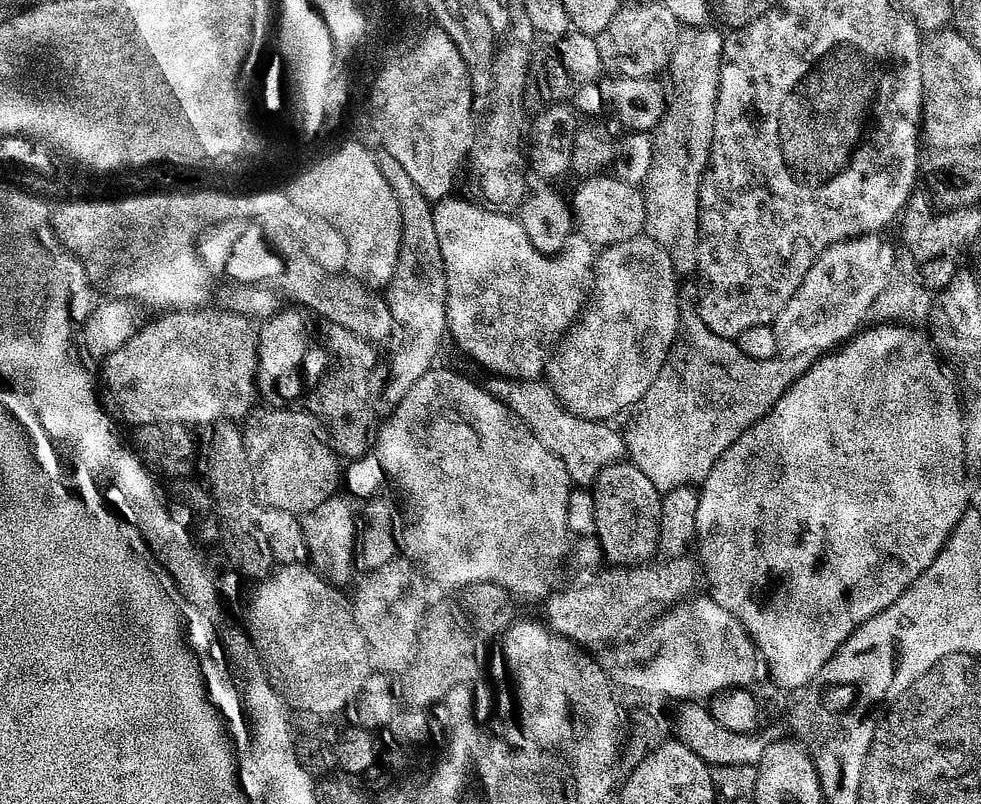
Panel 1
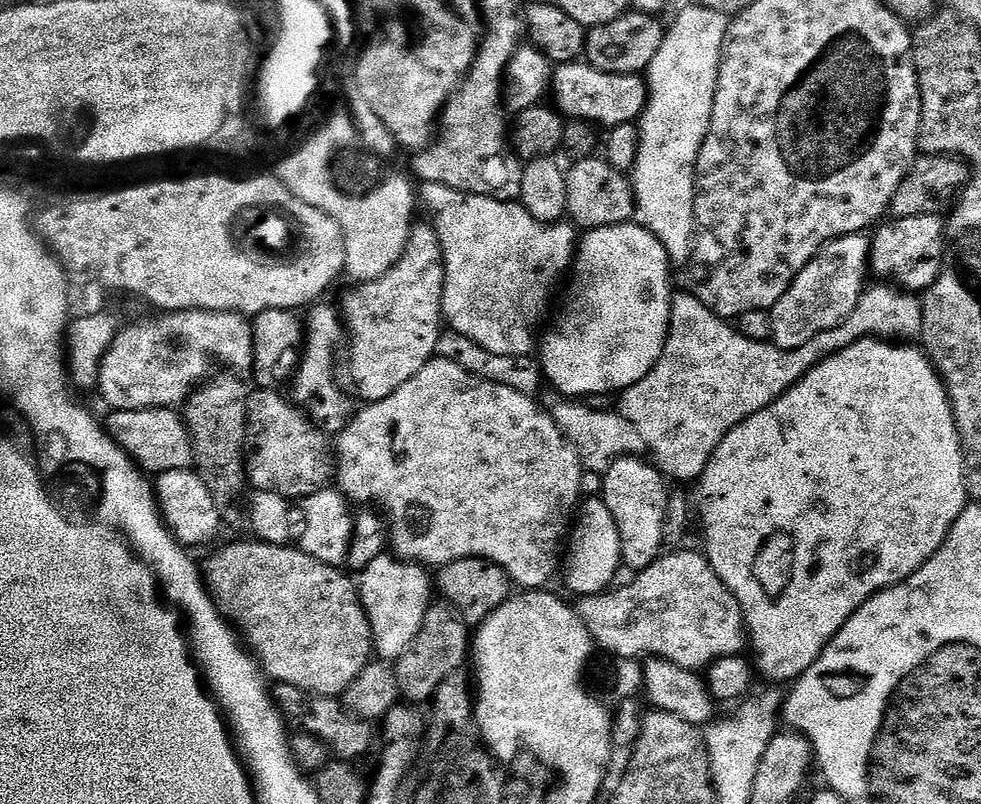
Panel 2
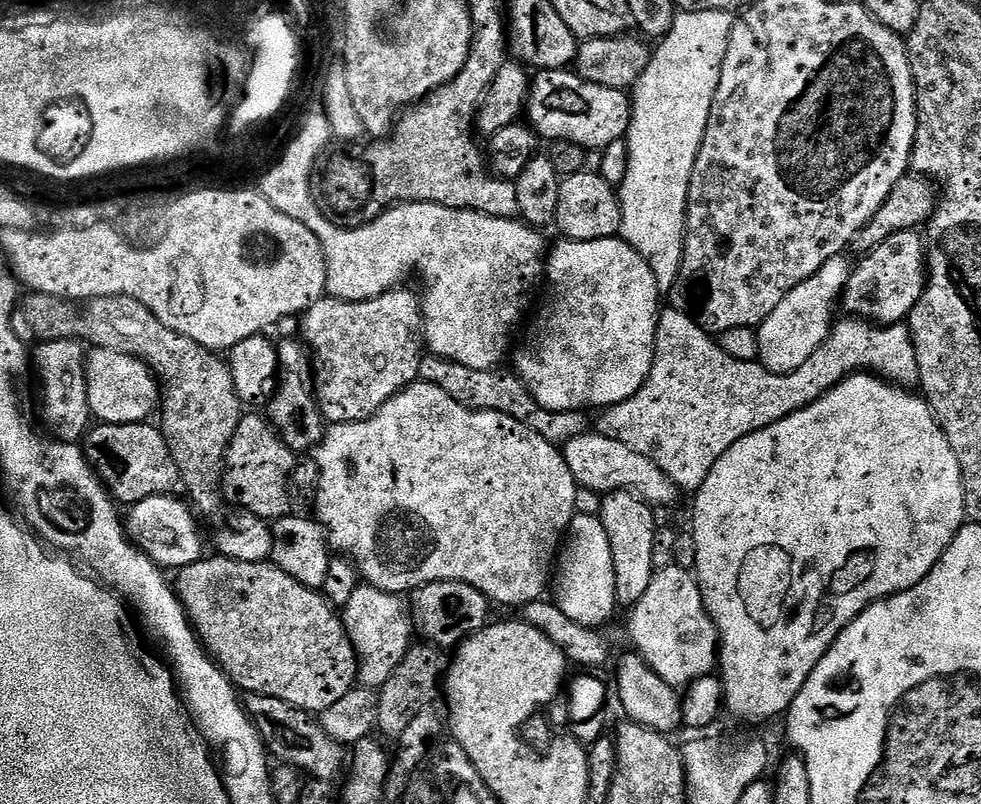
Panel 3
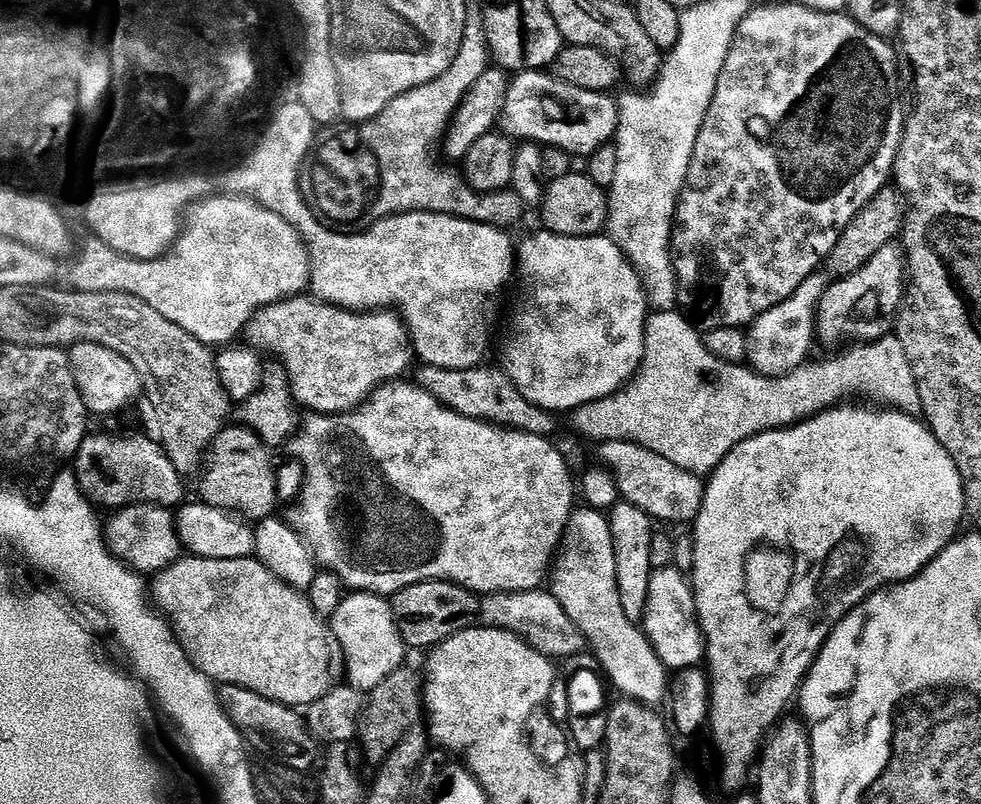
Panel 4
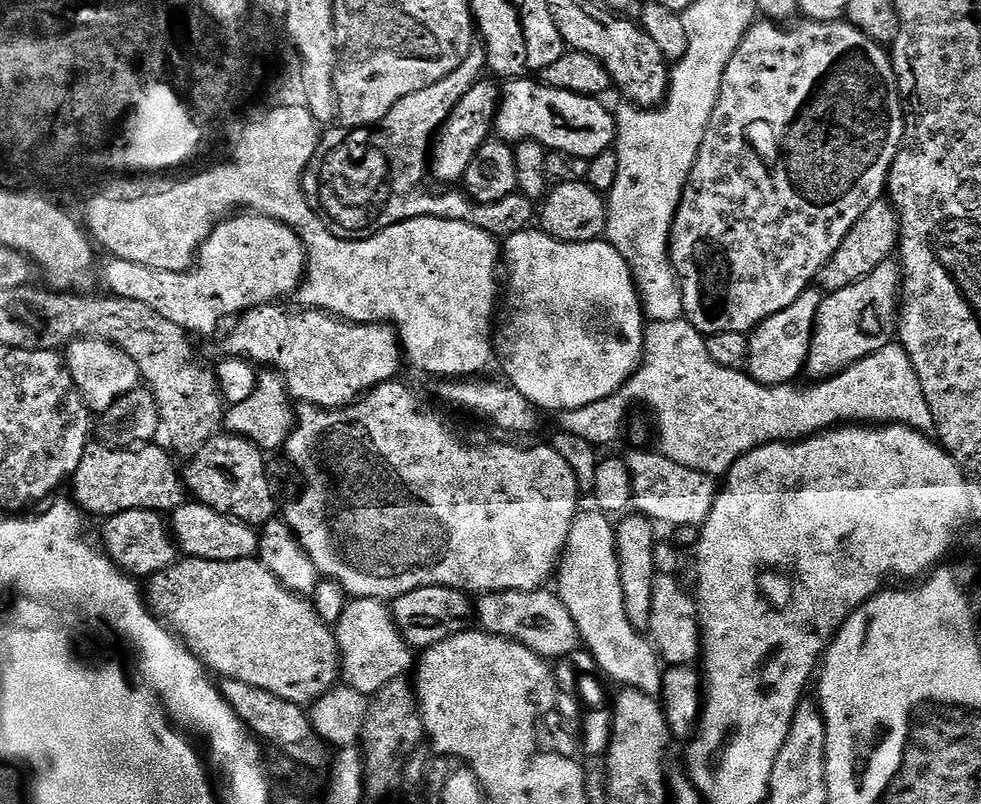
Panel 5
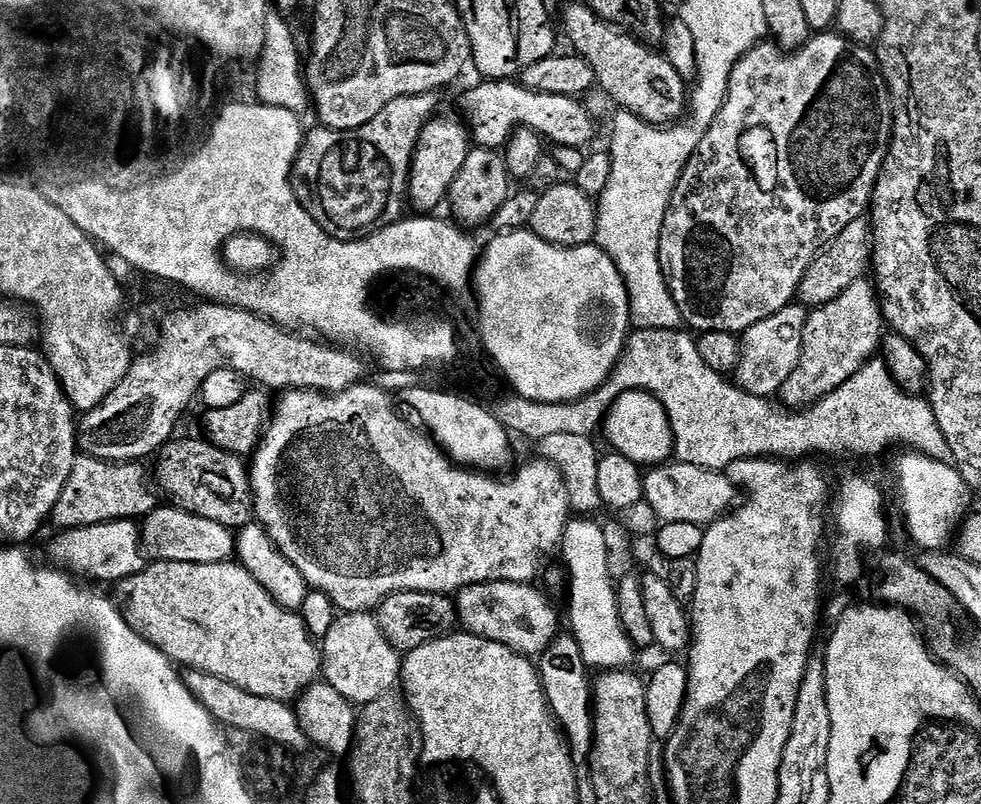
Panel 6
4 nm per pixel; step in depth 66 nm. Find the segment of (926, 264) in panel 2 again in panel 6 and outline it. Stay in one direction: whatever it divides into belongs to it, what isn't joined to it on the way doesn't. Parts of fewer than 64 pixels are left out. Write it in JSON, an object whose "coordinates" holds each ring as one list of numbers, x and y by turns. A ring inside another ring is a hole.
{"coordinates":[[867,279,854,282,838,298,811,309,802,334,802,354,798,358,798,366,794,366,794,374,790,374,781,386,779,403,789,410,817,404,881,351,885,335,886,321,880,310,880,297]]}

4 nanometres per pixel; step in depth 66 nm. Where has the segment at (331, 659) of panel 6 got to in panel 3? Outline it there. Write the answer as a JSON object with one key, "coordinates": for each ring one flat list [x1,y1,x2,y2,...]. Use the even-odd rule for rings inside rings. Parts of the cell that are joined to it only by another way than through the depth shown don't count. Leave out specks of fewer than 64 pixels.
{"coordinates":[[360,584,342,608,344,628,348,631,348,637,356,651,359,683,373,690,379,689,402,662,400,652,408,652,404,648,404,640,410,644,414,640,411,619,404,624,409,618,405,607,403,610,401,600,392,595,396,594,371,584]]}

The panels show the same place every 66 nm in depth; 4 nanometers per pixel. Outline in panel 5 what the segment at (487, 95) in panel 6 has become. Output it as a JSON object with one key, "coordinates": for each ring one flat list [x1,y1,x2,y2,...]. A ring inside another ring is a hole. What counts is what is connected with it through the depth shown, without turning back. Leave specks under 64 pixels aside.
{"coordinates":[[512,78,503,85,502,99,496,109,494,132,505,142,533,140,545,150,563,152,569,158,577,156,581,162,593,160,598,154,609,151,616,142,616,117,613,109,607,108,603,99,574,94,570,90,558,90,536,78]]}

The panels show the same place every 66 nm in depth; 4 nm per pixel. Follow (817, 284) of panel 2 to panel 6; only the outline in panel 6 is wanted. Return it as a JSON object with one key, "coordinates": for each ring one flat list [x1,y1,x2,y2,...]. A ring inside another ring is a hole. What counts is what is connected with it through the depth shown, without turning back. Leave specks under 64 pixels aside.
{"coordinates":[[793,302,778,310,778,314,750,326,742,336,740,364,734,373,735,383,755,396,775,397,786,378,794,374,794,366,798,366,798,358,802,354,802,334,808,314,807,307]]}

